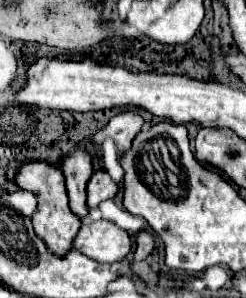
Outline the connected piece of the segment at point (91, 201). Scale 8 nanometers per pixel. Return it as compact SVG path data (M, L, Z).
M98 169L88 181L88 207L96 209L102 201L112 199L116 193L118 193L118 185L112 181L112 177L106 171Z

